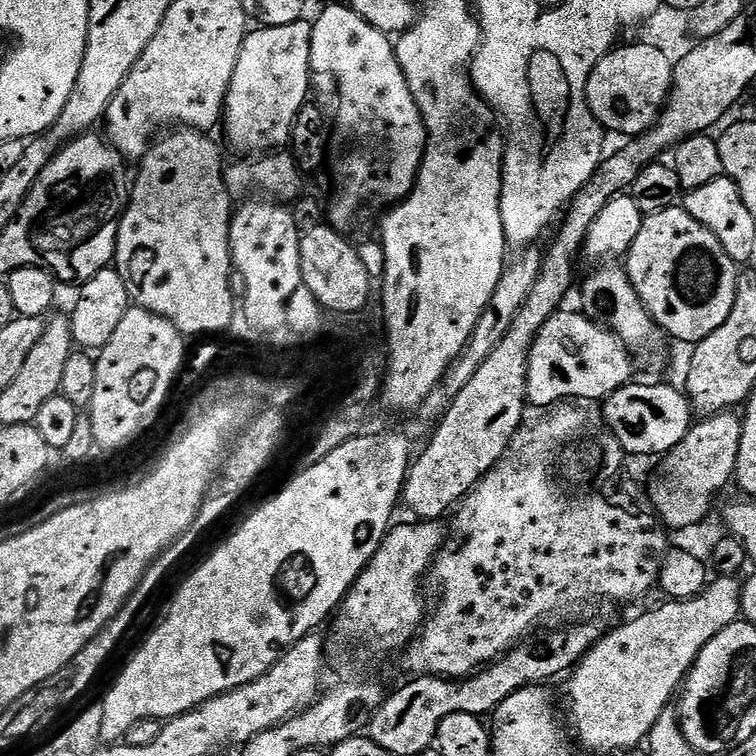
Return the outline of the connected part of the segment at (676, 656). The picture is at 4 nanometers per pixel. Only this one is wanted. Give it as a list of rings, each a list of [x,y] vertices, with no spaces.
[[[717,575],[702,594],[689,600],[668,600],[661,608],[642,613],[637,620],[630,621],[609,636],[608,633],[603,635],[598,643],[593,644],[571,673],[572,681],[568,684],[568,708],[576,723],[575,739],[592,752],[624,752],[639,744],[641,747],[653,726],[665,715],[667,708],[664,707],[671,702],[675,692],[677,695],[706,642],[741,619],[741,589],[742,584],[737,577]]]

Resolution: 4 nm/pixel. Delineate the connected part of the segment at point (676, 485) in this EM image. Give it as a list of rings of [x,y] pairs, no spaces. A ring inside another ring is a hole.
[[[735,411],[719,412],[716,416],[709,416],[693,423],[692,428],[686,434],[686,438],[682,438],[682,442],[678,442],[678,446],[674,446],[674,450],[667,452],[663,459],[659,461],[659,464],[661,463],[660,480],[653,482],[652,488],[650,487],[650,495],[652,504],[656,508],[656,515],[664,521],[669,529],[681,528],[681,530],[687,530],[709,518],[713,511],[711,508],[712,503],[716,500],[716,495],[728,483],[730,485],[733,483],[743,429],[744,425],[741,417]]]

